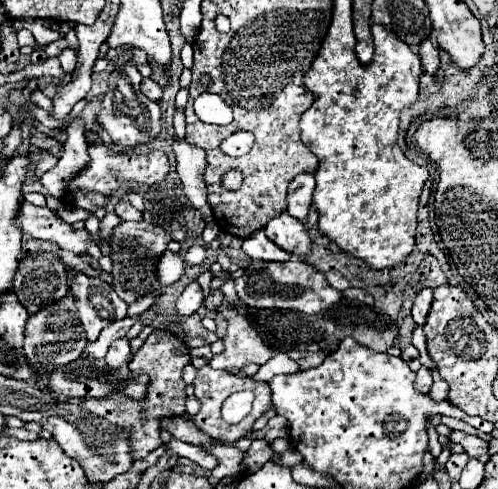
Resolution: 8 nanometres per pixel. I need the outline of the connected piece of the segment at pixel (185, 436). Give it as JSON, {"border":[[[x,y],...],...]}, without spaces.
{"border":[[[167,417],[161,421],[161,427],[169,429],[171,435],[183,443],[191,443],[191,445],[211,445],[213,443],[213,439],[209,439],[203,431],[199,431],[185,417]]]}

